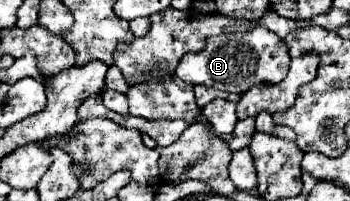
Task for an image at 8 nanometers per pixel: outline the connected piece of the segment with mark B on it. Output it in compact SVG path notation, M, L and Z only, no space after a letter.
M254 27L248 31L236 31L228 35L208 37L206 47L198 53L186 53L176 69L176 75L182 81L192 85L206 85L228 93L246 93L254 85L276 85L288 73L290 55L288 45L276 33L266 27Z

